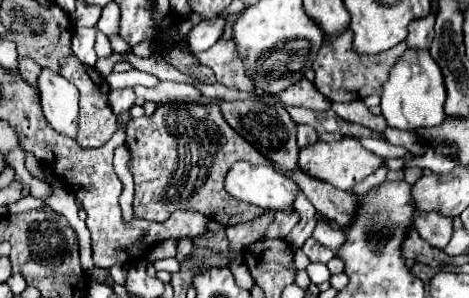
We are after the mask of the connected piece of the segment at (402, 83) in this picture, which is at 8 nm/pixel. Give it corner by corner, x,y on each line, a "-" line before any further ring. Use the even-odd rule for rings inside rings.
411,51
403,53
403,59
391,67
391,75
383,85
381,95
381,113
391,127
409,131
417,127
433,127
445,119
445,87
443,87
443,73
435,59
431,59
429,51

